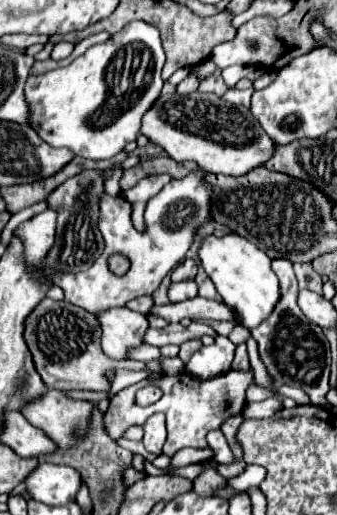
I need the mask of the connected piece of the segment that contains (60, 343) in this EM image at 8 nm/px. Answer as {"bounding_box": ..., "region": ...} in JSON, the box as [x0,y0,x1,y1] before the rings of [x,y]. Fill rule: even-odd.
{"bounding_box":[25,298,145,400],"region":[[[45,298],[25,322],[25,340],[33,354],[35,368],[39,370],[43,382],[51,390],[97,390],[105,392],[111,400],[111,382],[107,372],[115,368],[125,370],[145,370],[145,362],[117,362],[103,354],[101,350],[101,326],[95,314],[77,308],[65,300],[57,302]]]}

